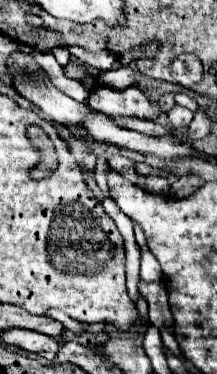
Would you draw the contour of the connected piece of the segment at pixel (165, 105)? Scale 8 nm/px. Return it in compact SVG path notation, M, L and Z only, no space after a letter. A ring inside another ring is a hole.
M96 86L92 88L86 104L92 110L100 110L102 114L108 114L112 118L138 118L138 120L156 120L160 114L166 114L176 102L172 94L162 94L160 108L150 104L148 98L136 88L126 90L114 90L108 86Z

